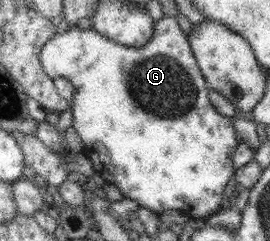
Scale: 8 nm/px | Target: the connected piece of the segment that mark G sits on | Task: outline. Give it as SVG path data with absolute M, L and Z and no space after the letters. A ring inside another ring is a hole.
M162 17L155 21L155 36L148 41L146 46L130 47L122 45L107 36L100 34L99 31L91 29L80 29L71 27L69 31L57 33L53 36L46 45L43 46L41 53L41 61L43 62L44 70L47 71L53 79L62 77L68 79L74 85L74 98L71 110L73 112L74 124L73 127L79 132L85 149L83 153L92 162L93 169L101 176L104 182L115 185L120 192L128 199L138 203L139 207L148 209L149 211L159 214L166 210L174 210L183 213L190 219L207 220L213 217L222 208L220 207L220 198L222 198L222 190L226 187L226 182L232 176L232 152L235 152L236 132L235 127L230 124L228 118L220 116L220 111L211 101L211 84L204 76L203 70L200 70L199 62L192 50L192 45L189 41L189 35L184 33L180 28L176 17Z

